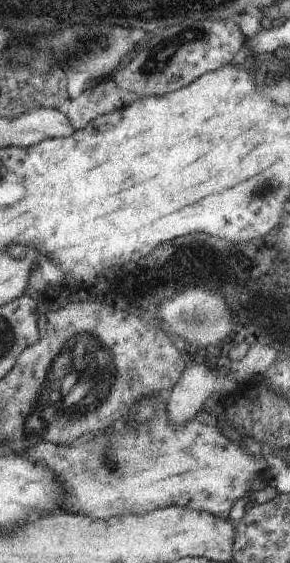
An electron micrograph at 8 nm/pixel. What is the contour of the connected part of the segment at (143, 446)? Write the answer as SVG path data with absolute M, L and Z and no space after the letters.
M163 392L159 395L155 393L155 397L151 399L156 401L155 407L158 407L154 417L133 432L104 434L78 447L40 443L21 452L17 451L22 458L48 467L53 472L64 488L60 501L63 511L59 512L90 516L94 520L108 520L128 515L145 515L155 510L179 506L207 512L229 521L229 512L234 503L251 496L253 481L268 467L263 456L257 459L249 453L243 441L229 440L219 428L215 429L217 415L211 415L202 409L190 422L180 426L181 429L175 429L166 412L166 395Z

